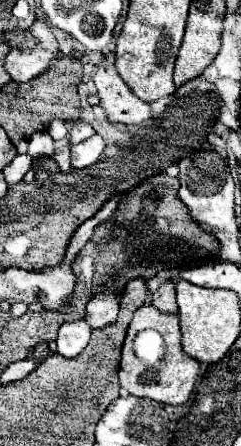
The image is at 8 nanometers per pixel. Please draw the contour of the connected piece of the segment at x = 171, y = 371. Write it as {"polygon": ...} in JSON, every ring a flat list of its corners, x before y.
{"polygon":[[144,305,134,313,130,327,132,325,148,325,148,327,160,331,162,337,164,337,164,343,166,343,166,357,164,357,164,367,160,367,160,369,146,367,134,355,132,341,128,341,128,335,126,335,126,341,124,341,124,347,122,347,122,361,120,361,120,387,126,389,130,395,148,397,148,399,154,399,154,401,164,403,164,405,182,405,182,403,186,403,190,393,194,391,194,385,196,385,196,379,198,379,198,361,188,357,180,347,178,315,168,315,168,313,158,311,152,305]]}

